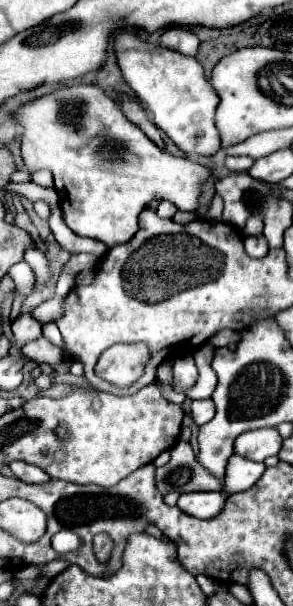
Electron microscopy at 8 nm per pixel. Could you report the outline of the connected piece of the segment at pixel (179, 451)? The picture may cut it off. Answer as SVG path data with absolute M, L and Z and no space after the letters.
M178 442L170 450L172 458L166 466L156 468L156 486L162 494L166 492L200 492L200 490L222 490L224 480L212 476L204 466L192 458L192 448L188 442Z

